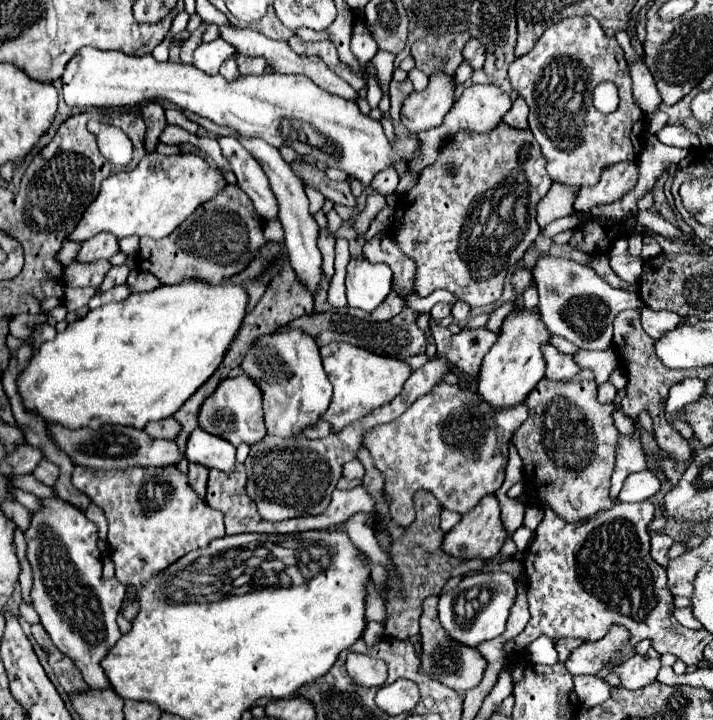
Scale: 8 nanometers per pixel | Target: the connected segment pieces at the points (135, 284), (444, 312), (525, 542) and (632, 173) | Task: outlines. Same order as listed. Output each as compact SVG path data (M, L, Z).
M131 270L129 278L127 278L127 284L133 288L133 292L155 290L157 286L161 286L159 278L155 278L155 276L149 274L149 272L143 272L143 270Z
M443 302L435 304L435 306L431 308L431 312L429 312L431 322L439 322L441 318L447 318L449 314L451 314L451 306L449 306L449 304L443 304Z
M519 526L519 528L515 530L515 534L513 534L513 540L515 540L515 544L517 544L517 550L519 550L519 552L525 552L527 546L533 542L533 532L531 532L529 528L525 528L525 526Z
M637 162L615 164L611 168L605 168L599 184L579 188L573 210L579 214L587 214L597 204L611 204L619 200L625 192L629 192L637 184L637 174L639 174Z

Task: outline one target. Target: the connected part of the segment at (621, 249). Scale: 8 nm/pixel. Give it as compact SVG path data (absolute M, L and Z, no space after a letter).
M619 236L617 240L613 240L611 244L611 268L613 272L625 280L627 284L637 284L639 276L641 276L641 268L643 268L643 260L641 258L633 258L627 254L627 238Z

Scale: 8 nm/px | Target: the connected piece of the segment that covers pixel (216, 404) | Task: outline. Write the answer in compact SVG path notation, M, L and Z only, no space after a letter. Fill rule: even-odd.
M245 374L237 378L227 378L223 380L217 390L203 402L197 414L199 426L219 438L229 440L231 444L239 446L243 442L247 444L257 444L259 440L265 438L267 428L263 422L263 404L261 404L261 390L253 386L253 380Z

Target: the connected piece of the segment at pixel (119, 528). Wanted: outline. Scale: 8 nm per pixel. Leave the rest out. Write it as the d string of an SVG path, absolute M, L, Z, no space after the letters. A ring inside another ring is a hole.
M75 464L73 470L73 486L87 494L93 504L97 504L109 520L109 546L113 548L111 558L115 562L115 576L127 586L135 590L141 588L141 582L155 576L179 556L185 556L191 550L205 548L209 540L225 536L223 516L221 512L209 508L207 502L199 500L197 494L187 484L187 476L181 474L175 466L173 468L127 468L127 470L91 470L85 466Z

